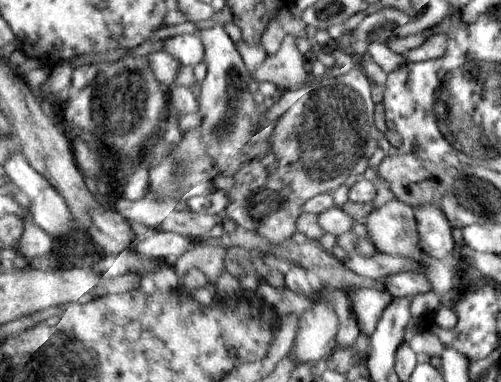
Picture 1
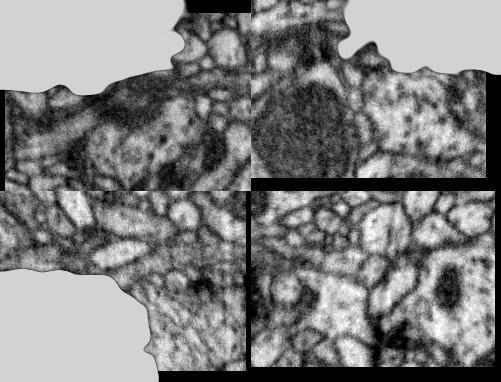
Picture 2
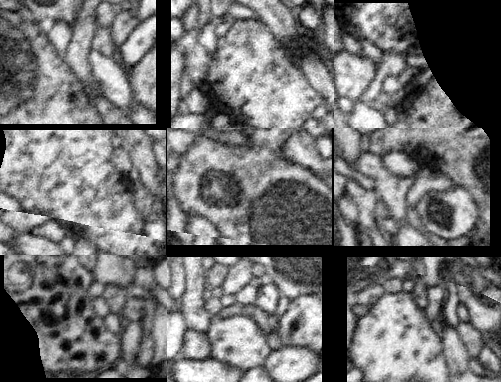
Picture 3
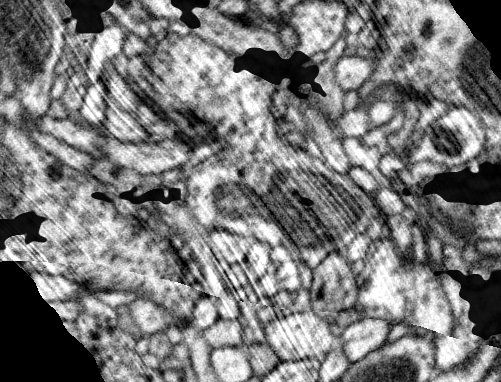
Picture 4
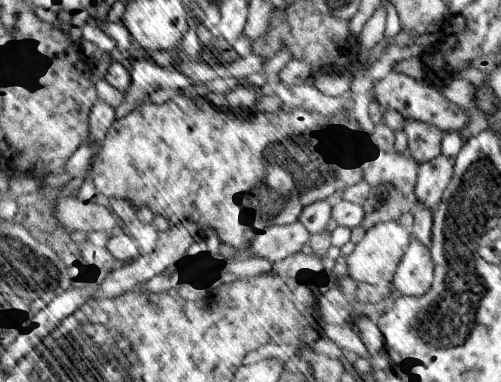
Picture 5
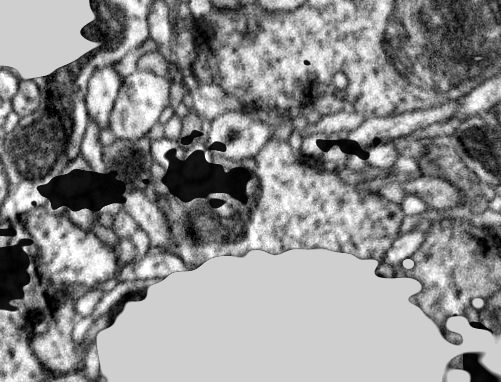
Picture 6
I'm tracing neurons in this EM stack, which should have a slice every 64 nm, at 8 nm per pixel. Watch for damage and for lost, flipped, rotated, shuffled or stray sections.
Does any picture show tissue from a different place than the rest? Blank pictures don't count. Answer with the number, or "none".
none

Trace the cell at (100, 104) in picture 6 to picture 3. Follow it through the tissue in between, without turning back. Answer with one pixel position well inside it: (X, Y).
(206, 378)

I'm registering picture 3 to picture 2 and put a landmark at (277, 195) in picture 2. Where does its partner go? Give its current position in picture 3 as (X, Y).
(229, 211)

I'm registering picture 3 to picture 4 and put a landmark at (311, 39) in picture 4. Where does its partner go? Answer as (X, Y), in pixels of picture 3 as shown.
(342, 84)

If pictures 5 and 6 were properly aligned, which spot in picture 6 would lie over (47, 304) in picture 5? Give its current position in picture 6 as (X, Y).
(478, 115)

